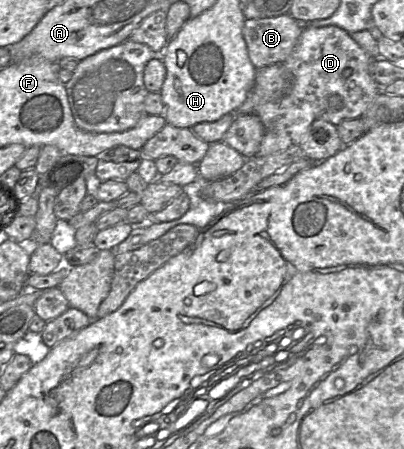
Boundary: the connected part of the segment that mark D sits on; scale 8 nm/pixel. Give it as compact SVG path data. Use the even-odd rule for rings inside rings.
M304 25L297 45L283 62L292 74L289 93L276 102L259 106L255 112L264 126L264 137L256 156L268 156L301 144L316 119L337 126L343 120L360 118L382 89L369 73L372 60L344 29ZM333 94L343 99L343 106L339 109L328 104L328 98Z

